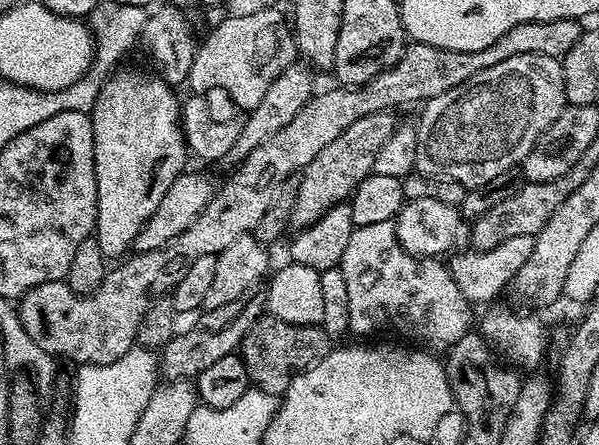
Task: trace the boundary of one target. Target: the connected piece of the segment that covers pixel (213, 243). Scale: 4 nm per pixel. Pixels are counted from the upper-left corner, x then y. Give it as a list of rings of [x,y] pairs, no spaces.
[[[560,18],[550,22],[515,24],[515,28],[511,28],[511,32],[499,36],[499,40],[495,40],[495,44],[491,44],[479,52],[455,52],[454,50],[435,48],[431,44],[413,42],[406,45],[403,56],[394,66],[379,72],[377,76],[367,80],[362,86],[337,84],[334,85],[334,90],[325,90],[322,94],[320,92],[314,93],[309,102],[303,104],[303,108],[300,108],[299,112],[283,128],[279,129],[275,136],[268,137],[263,144],[259,144],[232,171],[234,174],[222,186],[220,183],[216,187],[213,199],[207,204],[207,208],[203,208],[203,212],[199,212],[199,216],[187,228],[187,232],[175,236],[175,240],[171,240],[171,244],[163,244],[163,248],[155,248],[151,252],[137,252],[118,261],[114,265],[117,267],[114,270],[112,267],[106,273],[103,284],[99,284],[99,288],[95,288],[95,292],[90,294],[78,296],[70,288],[68,282],[64,280],[44,282],[31,288],[22,296],[17,306],[17,315],[23,324],[23,332],[27,332],[27,336],[31,336],[31,340],[35,340],[35,344],[39,344],[39,348],[43,348],[43,352],[52,354],[61,360],[70,358],[71,361],[75,362],[74,364],[107,365],[111,364],[112,361],[119,360],[124,353],[135,346],[139,320],[143,320],[143,312],[147,312],[147,308],[151,308],[153,301],[156,298],[166,297],[172,292],[179,284],[179,280],[183,280],[187,268],[191,268],[191,264],[195,264],[195,260],[212,254],[219,255],[223,252],[223,248],[235,244],[235,240],[252,235],[255,224],[259,224],[263,212],[267,212],[267,207],[271,204],[271,196],[275,196],[275,188],[279,188],[279,184],[283,184],[283,180],[287,180],[292,174],[301,174],[305,171],[307,164],[311,164],[311,160],[315,160],[315,156],[319,156],[319,152],[323,152],[323,148],[327,148],[327,144],[331,144],[331,140],[335,140],[335,136],[339,136],[339,132],[343,132],[343,128],[351,128],[351,124],[355,124],[355,120],[363,120],[363,116],[371,116],[375,112],[396,111],[398,109],[396,106],[405,106],[408,102],[418,102],[418,104],[430,102],[435,96],[443,96],[443,92],[451,92],[451,88],[459,88],[459,84],[463,84],[471,76],[475,76],[475,72],[483,72],[483,68],[491,68],[491,64],[499,64],[511,56],[538,54],[560,60],[565,57],[567,52],[571,52],[571,48],[575,48],[575,44],[582,33],[583,26],[578,19]]]

